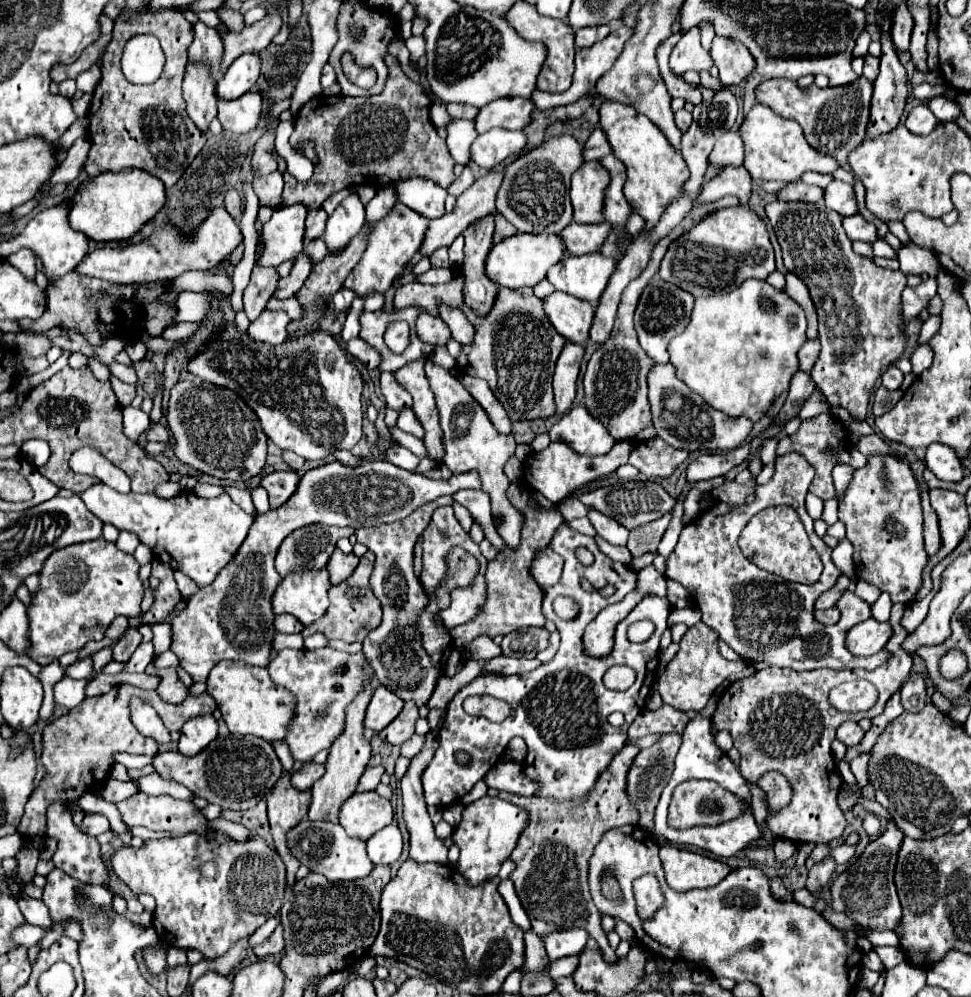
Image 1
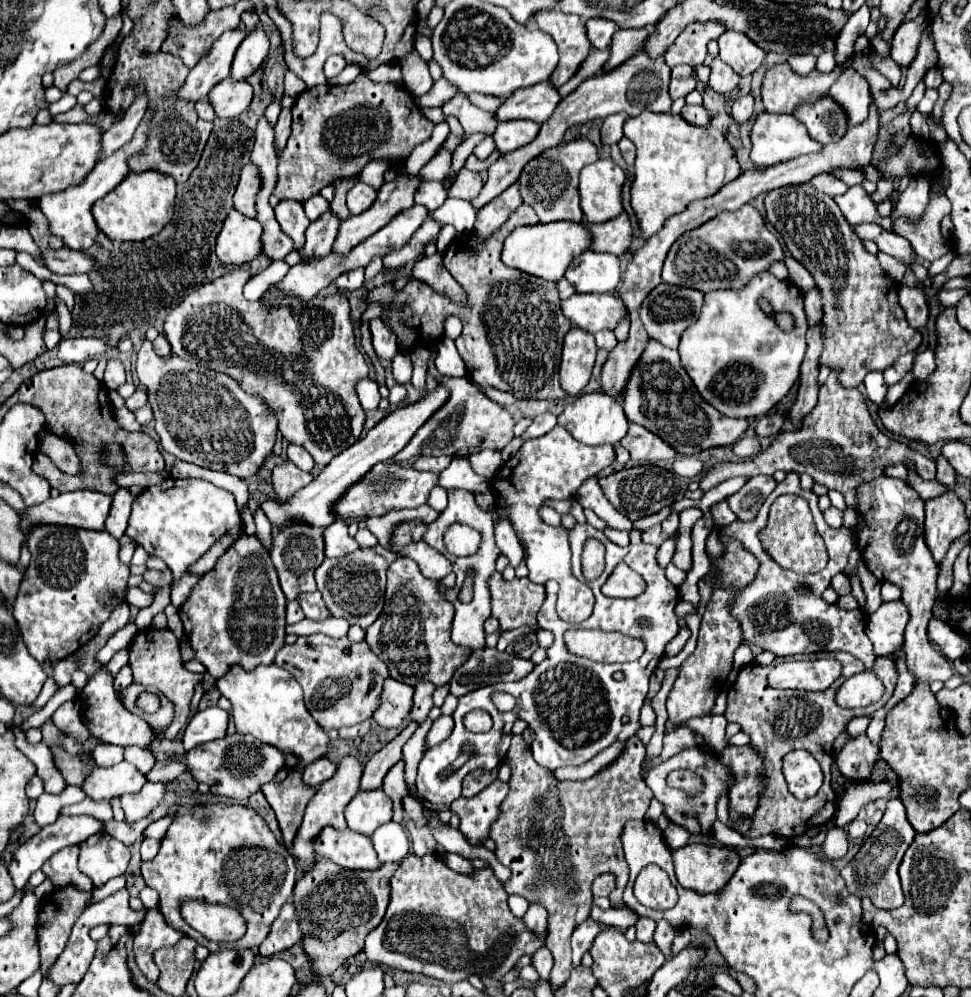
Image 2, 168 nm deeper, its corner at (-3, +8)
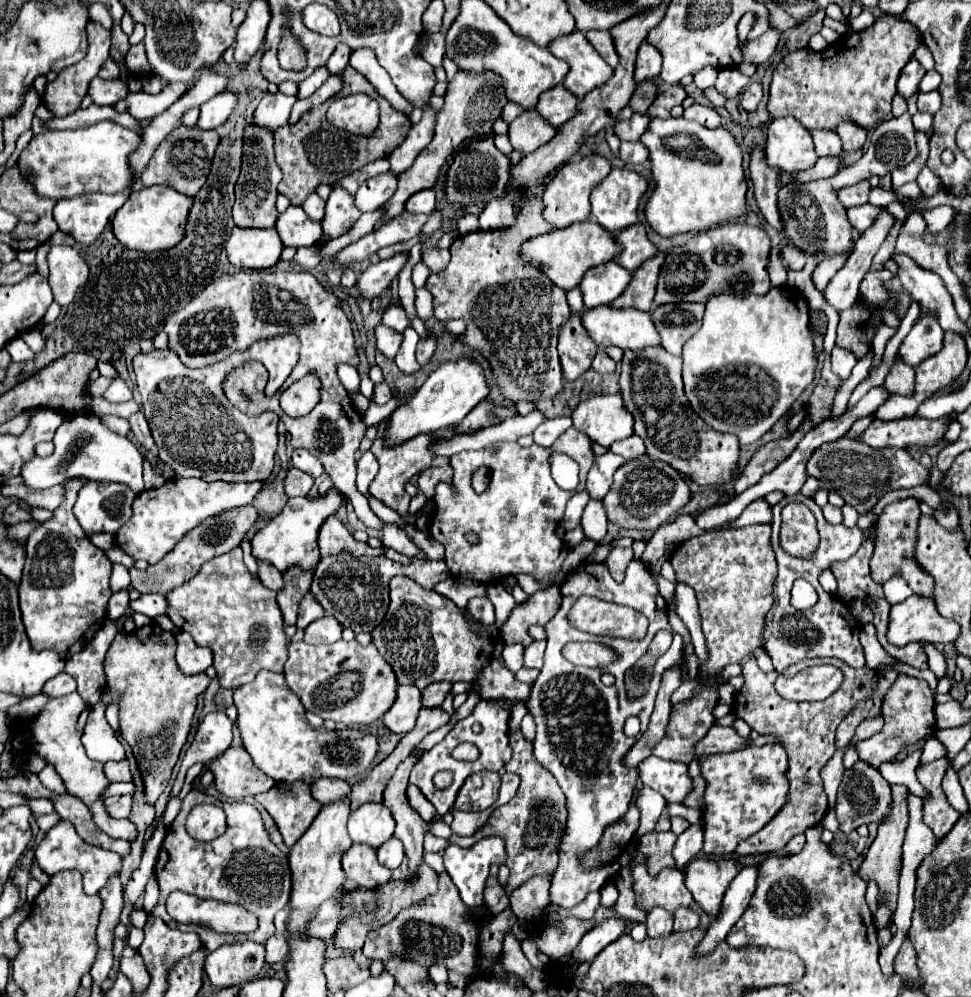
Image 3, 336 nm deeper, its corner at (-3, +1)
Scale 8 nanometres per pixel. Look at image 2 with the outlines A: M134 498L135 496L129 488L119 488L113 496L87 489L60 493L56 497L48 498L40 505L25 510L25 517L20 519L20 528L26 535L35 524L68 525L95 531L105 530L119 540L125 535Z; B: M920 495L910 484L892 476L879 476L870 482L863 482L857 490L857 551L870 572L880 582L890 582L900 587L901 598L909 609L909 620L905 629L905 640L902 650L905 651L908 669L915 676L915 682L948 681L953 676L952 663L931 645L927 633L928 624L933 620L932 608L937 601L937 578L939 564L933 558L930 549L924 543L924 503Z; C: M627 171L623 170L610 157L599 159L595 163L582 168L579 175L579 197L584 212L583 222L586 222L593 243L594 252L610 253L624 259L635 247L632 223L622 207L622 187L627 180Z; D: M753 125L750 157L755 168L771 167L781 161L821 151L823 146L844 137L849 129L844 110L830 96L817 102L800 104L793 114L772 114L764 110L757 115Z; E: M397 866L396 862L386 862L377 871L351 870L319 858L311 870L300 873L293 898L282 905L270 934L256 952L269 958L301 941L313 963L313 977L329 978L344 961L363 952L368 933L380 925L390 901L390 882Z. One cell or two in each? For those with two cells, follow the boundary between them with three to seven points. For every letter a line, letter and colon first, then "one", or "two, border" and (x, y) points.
A: two, border (113, 496), (104, 522), (105, 529)
B: one
C: two, border (624, 212), (602, 222), (589, 222), (587, 224)
D: two, border (792, 114), (804, 125), (807, 133), (823, 145)
E: two, border (292, 899), (297, 921), (302, 931), (301, 940)

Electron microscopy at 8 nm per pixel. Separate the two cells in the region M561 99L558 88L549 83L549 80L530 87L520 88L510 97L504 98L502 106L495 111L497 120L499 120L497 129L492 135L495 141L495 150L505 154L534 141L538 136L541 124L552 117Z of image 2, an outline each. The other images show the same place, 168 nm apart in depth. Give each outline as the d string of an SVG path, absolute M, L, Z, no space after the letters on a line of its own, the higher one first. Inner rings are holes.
M549 80L520 88L504 98L502 106L495 111L497 120L531 120L542 124L552 117L561 99L558 88Z
M510 120L498 123L492 138L495 141L495 150L501 154L515 151L523 145L528 145L538 136L541 124L531 120Z

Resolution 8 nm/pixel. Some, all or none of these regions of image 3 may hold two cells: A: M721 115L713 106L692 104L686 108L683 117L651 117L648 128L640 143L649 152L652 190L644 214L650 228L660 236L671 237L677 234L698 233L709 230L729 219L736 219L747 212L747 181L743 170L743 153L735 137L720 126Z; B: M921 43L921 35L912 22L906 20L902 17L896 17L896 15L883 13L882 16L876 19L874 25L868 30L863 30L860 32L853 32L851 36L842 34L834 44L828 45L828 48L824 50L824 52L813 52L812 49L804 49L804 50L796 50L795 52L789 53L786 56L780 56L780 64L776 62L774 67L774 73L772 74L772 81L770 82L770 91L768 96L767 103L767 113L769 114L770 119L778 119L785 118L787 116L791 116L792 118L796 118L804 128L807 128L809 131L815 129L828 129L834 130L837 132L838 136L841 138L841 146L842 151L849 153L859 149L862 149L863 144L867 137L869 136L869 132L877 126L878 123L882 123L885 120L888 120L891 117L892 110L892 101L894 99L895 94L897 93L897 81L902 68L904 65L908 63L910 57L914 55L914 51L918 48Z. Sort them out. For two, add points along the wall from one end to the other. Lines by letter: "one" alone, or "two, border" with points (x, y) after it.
A: two, border (683, 118), (695, 120), (706, 127), (720, 127)
B: two, border (835, 130), (835, 127), (843, 119), (849, 118), (859, 123), (868, 132)

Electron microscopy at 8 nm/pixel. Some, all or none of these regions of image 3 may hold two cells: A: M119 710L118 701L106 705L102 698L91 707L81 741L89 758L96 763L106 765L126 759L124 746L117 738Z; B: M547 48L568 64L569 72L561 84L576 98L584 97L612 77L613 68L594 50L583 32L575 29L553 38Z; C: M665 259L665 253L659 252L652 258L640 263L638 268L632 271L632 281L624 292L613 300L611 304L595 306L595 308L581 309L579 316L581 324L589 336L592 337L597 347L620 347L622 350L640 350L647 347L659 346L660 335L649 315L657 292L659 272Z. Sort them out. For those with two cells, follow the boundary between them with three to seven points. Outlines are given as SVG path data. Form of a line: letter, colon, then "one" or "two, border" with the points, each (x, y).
A: two, border (107, 705), (103, 712), (104, 717), (117, 733)
B: one
C: two, border (610, 305), (634, 306), (640, 310), (648, 311)

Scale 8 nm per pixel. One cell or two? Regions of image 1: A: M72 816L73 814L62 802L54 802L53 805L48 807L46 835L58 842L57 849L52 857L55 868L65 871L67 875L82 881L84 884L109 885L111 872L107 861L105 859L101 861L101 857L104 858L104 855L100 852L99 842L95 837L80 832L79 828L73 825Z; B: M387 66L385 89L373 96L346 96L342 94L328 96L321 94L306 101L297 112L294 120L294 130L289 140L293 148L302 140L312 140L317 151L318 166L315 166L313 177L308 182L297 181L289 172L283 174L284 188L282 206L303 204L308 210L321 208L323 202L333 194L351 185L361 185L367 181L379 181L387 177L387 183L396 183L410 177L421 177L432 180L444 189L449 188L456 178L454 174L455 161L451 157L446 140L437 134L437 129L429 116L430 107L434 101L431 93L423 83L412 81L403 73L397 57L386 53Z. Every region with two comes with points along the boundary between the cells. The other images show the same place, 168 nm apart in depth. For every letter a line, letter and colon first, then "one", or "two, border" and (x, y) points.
A: one
B: one

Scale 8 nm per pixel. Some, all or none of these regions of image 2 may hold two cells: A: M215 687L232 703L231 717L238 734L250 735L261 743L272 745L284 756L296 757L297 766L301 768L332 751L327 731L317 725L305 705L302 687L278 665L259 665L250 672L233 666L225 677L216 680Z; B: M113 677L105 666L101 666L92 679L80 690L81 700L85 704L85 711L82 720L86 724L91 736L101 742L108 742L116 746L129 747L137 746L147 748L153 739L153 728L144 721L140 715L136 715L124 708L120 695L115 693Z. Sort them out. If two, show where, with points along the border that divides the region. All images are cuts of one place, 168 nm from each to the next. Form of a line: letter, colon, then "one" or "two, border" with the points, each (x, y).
A: one
B: one

